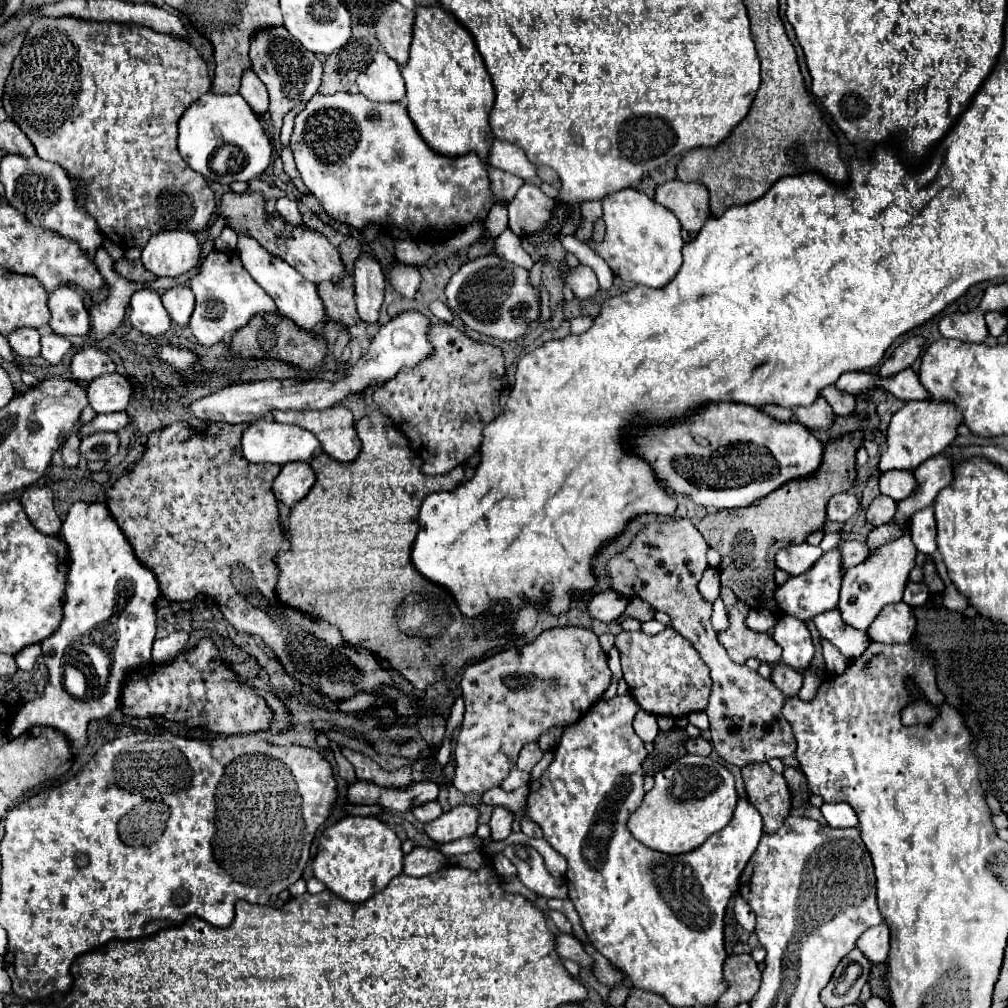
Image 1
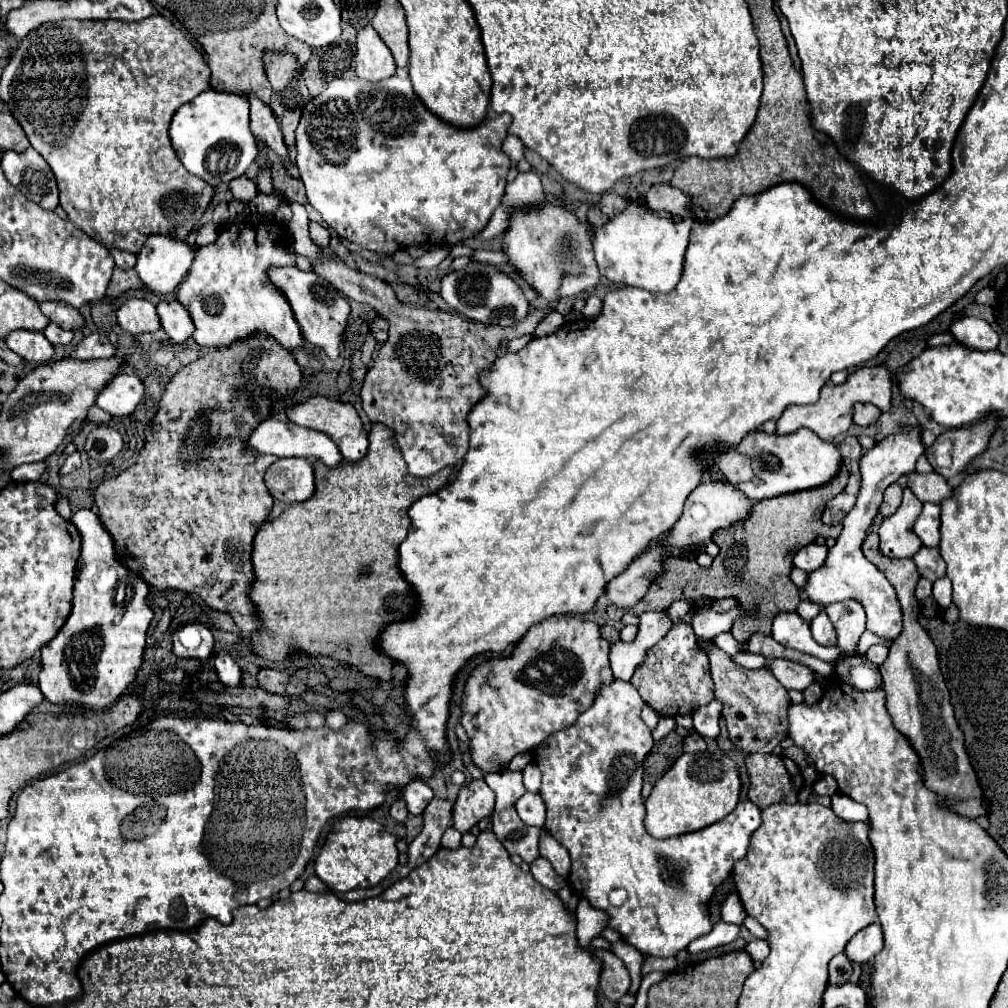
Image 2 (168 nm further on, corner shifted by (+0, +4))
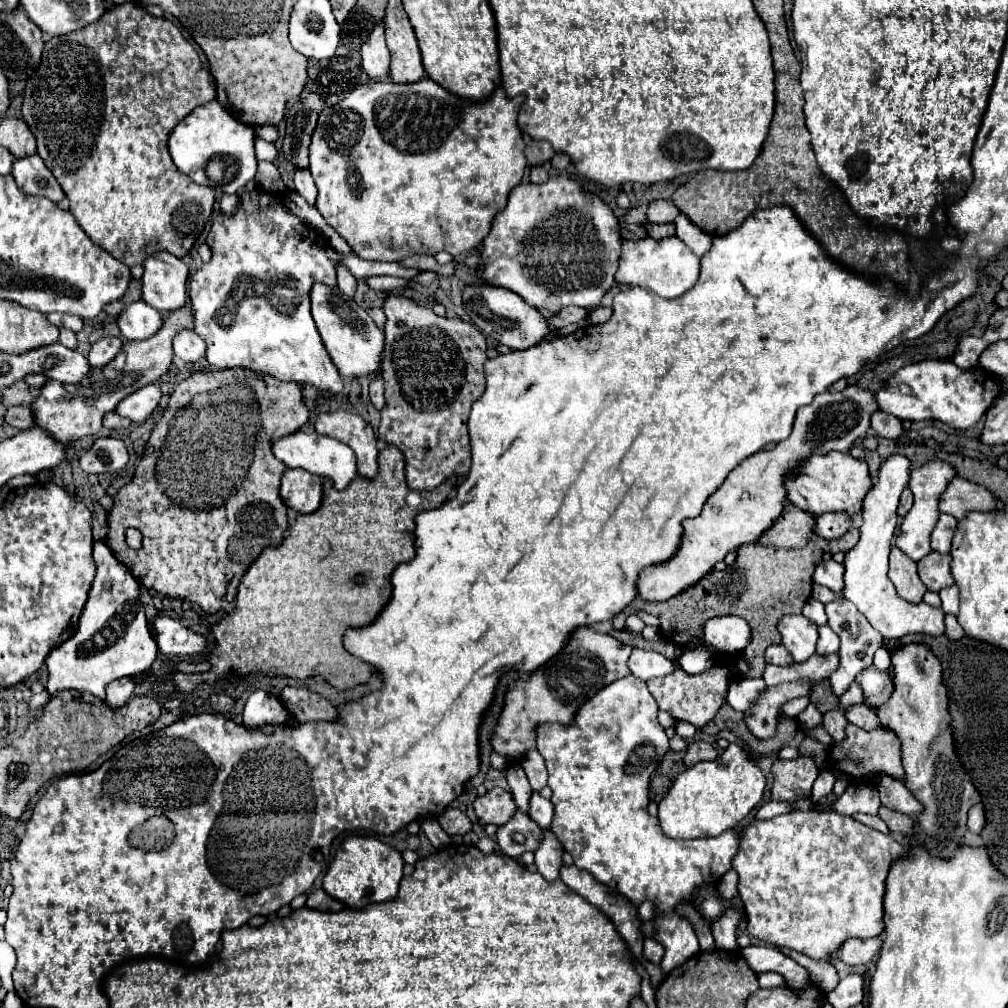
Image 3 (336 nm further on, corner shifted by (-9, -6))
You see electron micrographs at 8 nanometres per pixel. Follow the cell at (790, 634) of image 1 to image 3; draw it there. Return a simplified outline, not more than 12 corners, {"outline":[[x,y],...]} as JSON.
{"outline":[[806,616],[778,622],[782,644],[796,662],[816,654],[818,626]]}

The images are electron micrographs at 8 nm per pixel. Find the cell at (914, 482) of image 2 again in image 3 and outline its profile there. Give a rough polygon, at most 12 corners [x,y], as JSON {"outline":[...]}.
{"outline":[[958,478],[938,502],[940,512],[962,520],[970,510],[996,508],[984,486]]}

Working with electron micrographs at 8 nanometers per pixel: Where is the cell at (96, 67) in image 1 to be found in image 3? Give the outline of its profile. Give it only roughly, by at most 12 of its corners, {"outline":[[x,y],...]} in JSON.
{"outline":[[138,2],[44,44],[22,118],[96,246],[184,258],[214,190],[168,134],[216,98]]}

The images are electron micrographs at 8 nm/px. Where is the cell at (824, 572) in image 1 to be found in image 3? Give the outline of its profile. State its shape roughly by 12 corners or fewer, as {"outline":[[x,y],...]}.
{"outline":[[892,454],[862,504],[842,598],[884,638],[944,634],[944,610],[888,580],[910,460]]}

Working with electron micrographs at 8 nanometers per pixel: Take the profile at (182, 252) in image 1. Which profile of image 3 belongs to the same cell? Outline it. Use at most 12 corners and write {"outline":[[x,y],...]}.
{"outline":[[172,254],[144,262],[142,300],[170,312],[186,304],[188,266]]}

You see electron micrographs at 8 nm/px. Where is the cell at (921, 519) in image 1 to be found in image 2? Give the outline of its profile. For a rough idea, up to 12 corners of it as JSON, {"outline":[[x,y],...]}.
{"outline":[[923,504],[915,534],[925,546],[939,544],[939,504]]}

